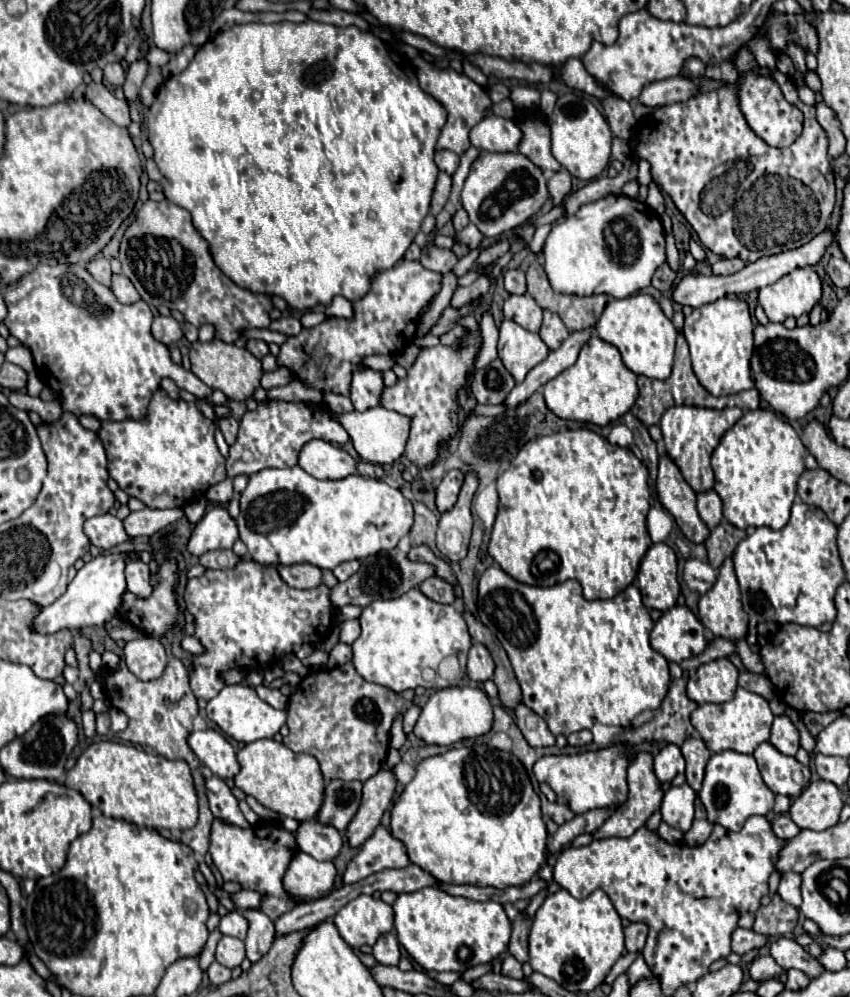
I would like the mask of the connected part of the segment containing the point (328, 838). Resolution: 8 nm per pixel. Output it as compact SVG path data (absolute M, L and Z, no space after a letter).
M313 820L313 822L301 822L297 830L297 844L301 852L313 856L319 862L325 862L337 858L343 846L343 838L335 828L323 826Z

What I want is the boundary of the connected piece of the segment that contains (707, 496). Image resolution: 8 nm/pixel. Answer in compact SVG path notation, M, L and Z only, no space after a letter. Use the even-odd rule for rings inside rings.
M715 490L697 494L697 510L699 510L699 516L703 518L703 522L709 528L719 526L723 516L721 516L721 498L719 498L719 494Z

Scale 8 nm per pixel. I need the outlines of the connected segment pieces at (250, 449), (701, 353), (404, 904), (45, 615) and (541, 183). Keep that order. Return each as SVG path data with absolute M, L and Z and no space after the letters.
M261 402L255 412L247 412L241 420L237 442L229 448L227 478L235 478L235 476L241 476L241 474L251 476L251 474L265 470L265 468L291 468L291 466L297 464L297 456L299 456L299 450L303 448L303 444L313 440L313 438L321 438L321 440L327 440L327 442L333 442L333 444L345 444L349 440L349 434L341 428L339 422L333 422L329 418L329 414L323 410L323 406L305 406L305 404L287 404L287 402Z
M723 296L711 304L695 308L685 318L683 334L691 350L691 362L699 384L713 396L731 396L753 388L749 360L753 354L753 322L749 306L739 296Z
M421 888L417 892L399 894L393 904L393 912L401 946L421 968L429 972L465 972L477 964L491 962L507 950L511 936L511 922L499 902L475 902L451 896L437 888Z
M119 552L111 556L99 554L91 558L81 570L77 570L75 578L67 584L67 592L59 596L51 606L41 606L37 620L33 620L33 628L41 634L53 634L59 630L77 630L87 626L101 626L109 622L121 606L121 594L125 592L125 560L139 558L137 552Z
M481 152L471 164L461 190L461 206L487 238L497 238L521 226L541 210L547 198L549 190L543 170L521 152Z

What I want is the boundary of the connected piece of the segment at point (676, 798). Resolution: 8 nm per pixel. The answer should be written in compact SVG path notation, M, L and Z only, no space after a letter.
M687 784L669 788L663 794L659 808L663 822L687 832L693 822L693 802L695 802L695 792Z

